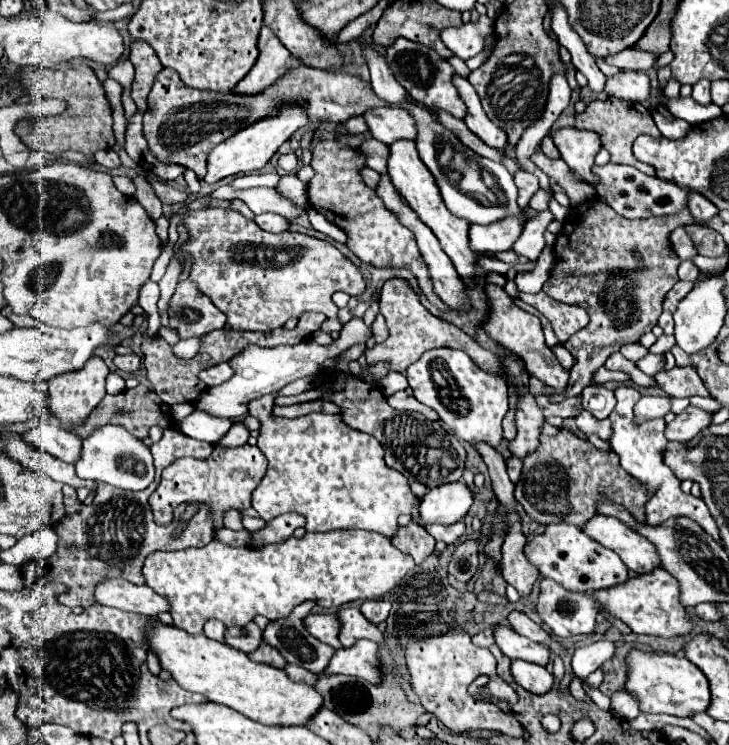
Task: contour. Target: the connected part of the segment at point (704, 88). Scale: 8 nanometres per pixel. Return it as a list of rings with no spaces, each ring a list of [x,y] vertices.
[[[701,80],[701,82],[697,82],[697,86],[693,86],[693,100],[697,100],[699,104],[703,104],[703,106],[707,106],[707,104],[711,104],[711,88],[709,88],[709,80]]]

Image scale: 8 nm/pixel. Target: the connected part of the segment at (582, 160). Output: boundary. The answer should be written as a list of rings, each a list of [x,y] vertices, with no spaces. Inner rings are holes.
[[[563,128],[553,132],[553,140],[567,166],[589,184],[595,184],[597,174],[593,174],[593,158],[601,148],[599,136],[589,130]]]

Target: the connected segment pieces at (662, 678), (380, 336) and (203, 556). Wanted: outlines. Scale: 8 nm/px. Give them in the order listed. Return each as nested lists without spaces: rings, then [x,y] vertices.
[[[633,648],[627,654],[625,662],[627,662],[625,690],[639,702],[641,712],[691,716],[693,712],[703,712],[709,706],[709,684],[705,680],[705,674],[687,658],[679,658],[667,652],[655,654]]]
[[[377,314],[377,316],[375,316],[371,328],[373,328],[373,338],[375,338],[375,342],[383,342],[383,340],[389,336],[389,330],[387,330],[387,326],[385,326],[383,314]]]
[[[331,530],[325,534],[307,532],[303,538],[265,544],[261,550],[253,546],[233,548],[211,540],[203,548],[153,552],[143,564],[143,576],[145,584],[169,602],[173,624],[189,634],[201,634],[205,622],[211,618],[221,620],[225,626],[245,626],[259,614],[269,620],[285,618],[305,600],[315,600],[323,608],[339,608],[353,600],[377,600],[391,592],[415,566],[415,560],[397,550],[387,536],[365,530]]]

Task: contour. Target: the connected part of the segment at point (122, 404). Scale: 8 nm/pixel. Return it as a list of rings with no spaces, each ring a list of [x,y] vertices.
[[[139,384],[139,386],[135,386],[135,388],[127,388],[127,390],[123,390],[123,392],[119,392],[119,394],[107,394],[103,400],[101,400],[101,404],[87,416],[87,420],[85,420],[85,424],[79,424],[77,428],[73,428],[73,432],[77,434],[77,436],[81,436],[81,438],[87,438],[95,428],[101,428],[101,426],[105,426],[105,424],[119,424],[119,426],[123,426],[127,432],[131,432],[135,438],[139,438],[139,440],[145,440],[147,436],[149,436],[149,428],[151,426],[159,426],[159,428],[169,428],[171,426],[171,408],[149,388],[149,386],[145,386],[145,384]]]

